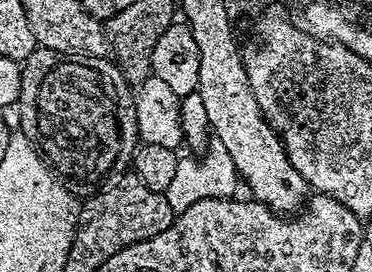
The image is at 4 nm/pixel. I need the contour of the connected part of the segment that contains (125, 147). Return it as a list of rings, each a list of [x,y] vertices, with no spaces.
[[[36,47],[34,54],[22,61],[19,77],[18,127],[27,135],[29,142],[39,149],[56,176],[72,185],[79,184],[83,194],[94,194],[104,187],[108,179],[106,176],[114,168],[116,173],[123,174],[132,167],[135,150],[141,143],[137,130],[135,96],[132,85],[127,83],[114,59],[66,56],[48,48]]]

